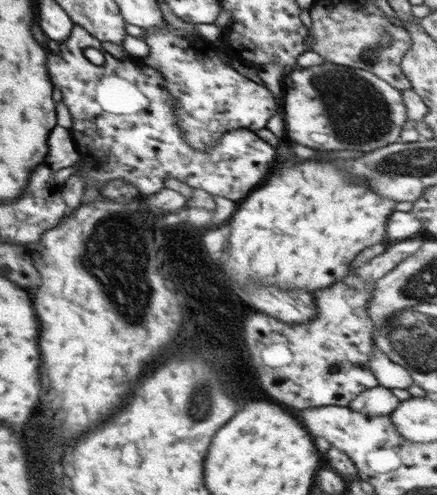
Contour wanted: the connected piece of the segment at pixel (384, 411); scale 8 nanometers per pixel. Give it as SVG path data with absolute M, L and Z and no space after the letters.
M378 385L360 392L348 407L365 415L386 416L394 413L400 404L398 397L389 388Z

